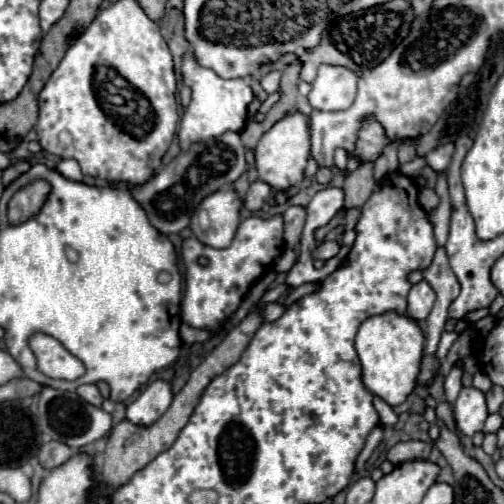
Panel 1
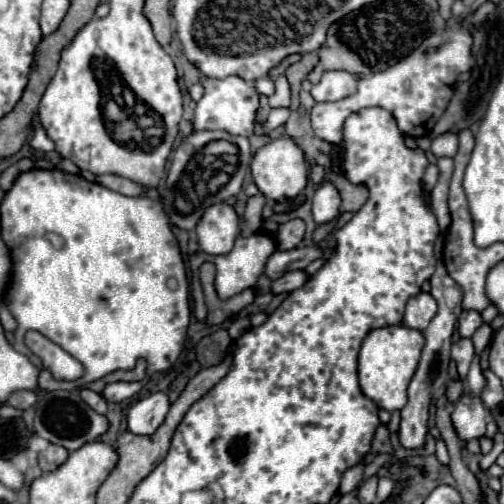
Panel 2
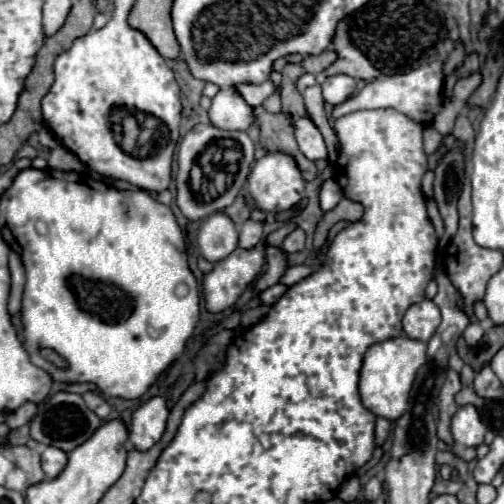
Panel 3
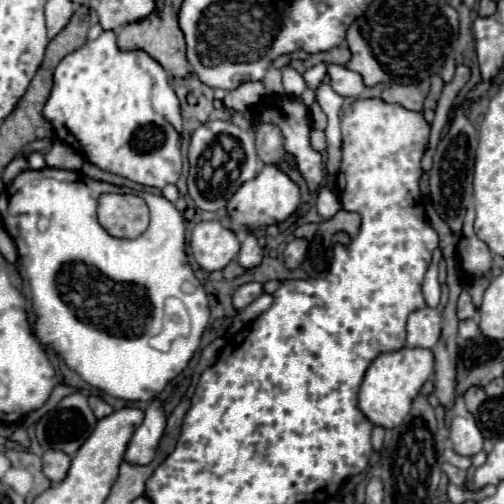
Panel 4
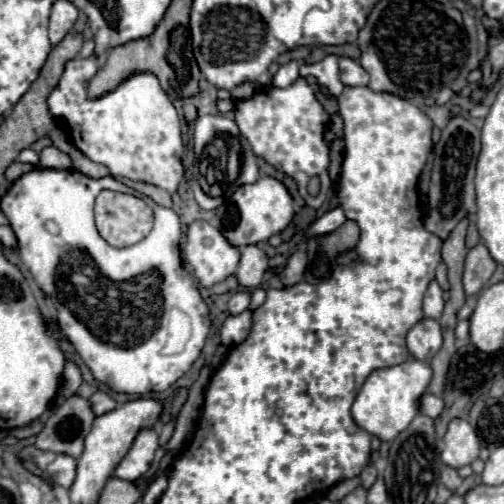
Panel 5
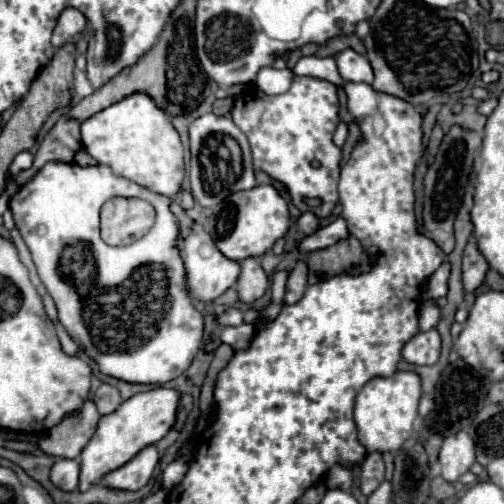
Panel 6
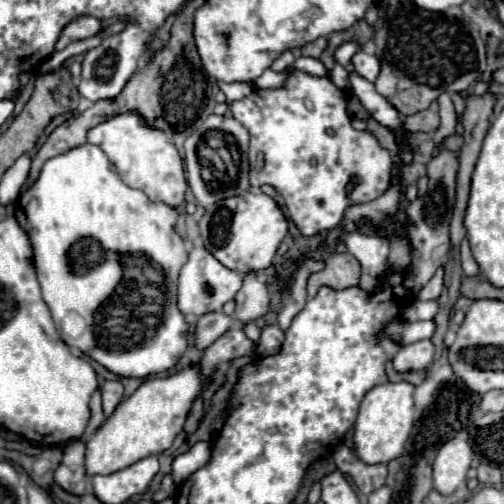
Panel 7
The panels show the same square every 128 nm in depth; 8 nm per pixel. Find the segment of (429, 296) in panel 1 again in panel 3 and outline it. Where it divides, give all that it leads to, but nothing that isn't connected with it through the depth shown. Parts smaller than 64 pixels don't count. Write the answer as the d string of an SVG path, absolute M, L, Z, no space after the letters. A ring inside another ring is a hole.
M432 300L412 304L412 308L408 308L408 312L404 314L402 324L408 338L428 342L440 324L440 310Z

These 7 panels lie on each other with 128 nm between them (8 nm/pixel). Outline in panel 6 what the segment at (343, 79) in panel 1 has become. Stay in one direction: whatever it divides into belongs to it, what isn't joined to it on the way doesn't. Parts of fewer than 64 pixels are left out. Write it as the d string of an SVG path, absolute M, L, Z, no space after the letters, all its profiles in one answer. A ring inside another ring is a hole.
M344 50L336 58L338 72L346 82L366 82L372 84L374 80L374 70L372 64L368 62L366 56L354 52L354 50Z

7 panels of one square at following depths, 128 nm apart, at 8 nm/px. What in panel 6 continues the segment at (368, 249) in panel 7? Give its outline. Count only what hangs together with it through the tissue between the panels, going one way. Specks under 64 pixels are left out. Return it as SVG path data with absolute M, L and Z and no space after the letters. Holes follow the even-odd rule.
M338 218L336 222L324 226L324 228L318 228L312 236L304 238L298 248L302 252L310 252L314 248L320 250L320 248L328 248L328 246L332 246L332 244L336 244L336 242L348 238L348 236L350 236L350 232L346 228L346 220L344 218Z

